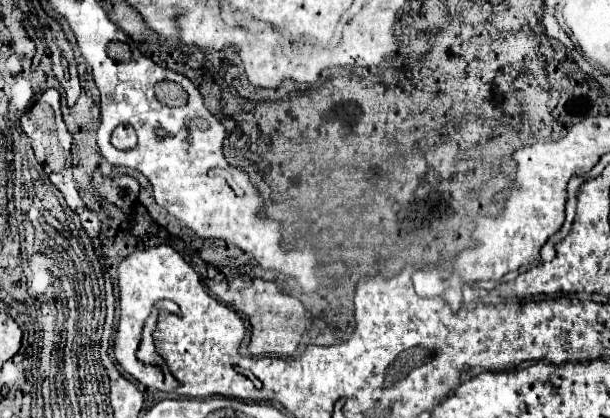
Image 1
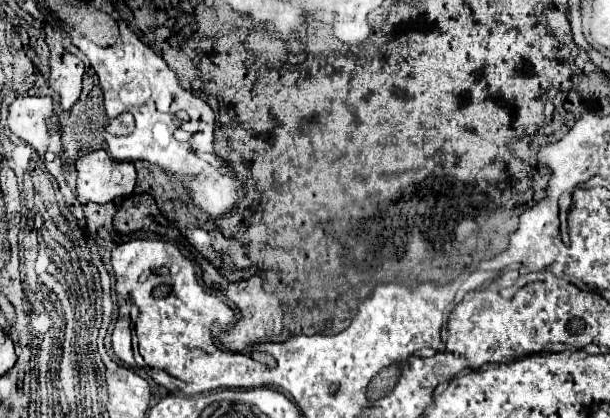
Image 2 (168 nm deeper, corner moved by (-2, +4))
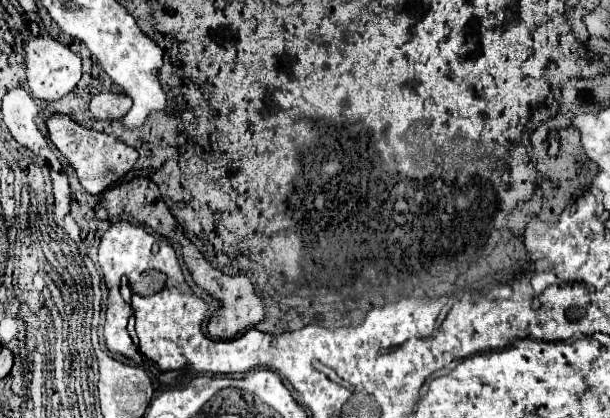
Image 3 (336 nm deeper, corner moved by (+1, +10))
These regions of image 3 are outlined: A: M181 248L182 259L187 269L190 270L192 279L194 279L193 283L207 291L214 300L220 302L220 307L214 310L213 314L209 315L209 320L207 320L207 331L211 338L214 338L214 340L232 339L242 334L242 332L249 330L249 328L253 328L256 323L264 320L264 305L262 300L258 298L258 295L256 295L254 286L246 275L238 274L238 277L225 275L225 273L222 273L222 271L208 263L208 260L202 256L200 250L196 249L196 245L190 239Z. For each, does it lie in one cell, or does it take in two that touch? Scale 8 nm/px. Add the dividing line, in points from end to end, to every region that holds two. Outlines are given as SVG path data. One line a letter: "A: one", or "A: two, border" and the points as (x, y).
A: one

